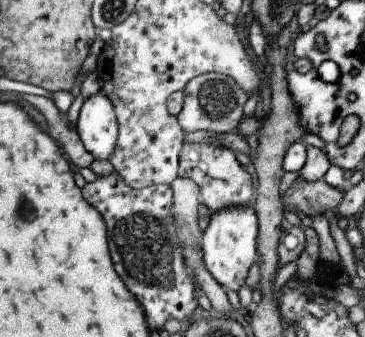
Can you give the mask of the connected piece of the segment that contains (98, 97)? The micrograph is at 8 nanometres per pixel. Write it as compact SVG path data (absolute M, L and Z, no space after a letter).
M97 93L85 100L75 132L94 160L110 160L119 131L114 106L104 94Z

